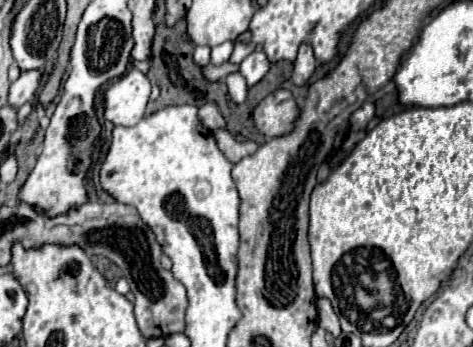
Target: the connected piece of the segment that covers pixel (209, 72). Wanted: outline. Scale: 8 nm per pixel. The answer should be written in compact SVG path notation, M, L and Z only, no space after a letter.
M225 62L225 64L221 64L221 66L211 66L211 64L209 64L207 68L203 68L203 74L205 74L207 80L217 82L217 80L225 80L227 74L237 72L237 70L239 70L239 66L235 66L235 64L231 64L231 62Z

